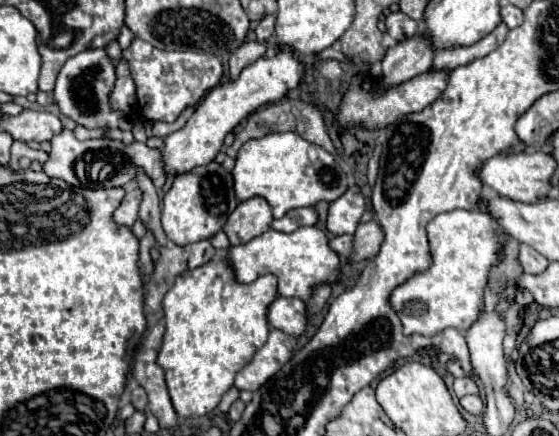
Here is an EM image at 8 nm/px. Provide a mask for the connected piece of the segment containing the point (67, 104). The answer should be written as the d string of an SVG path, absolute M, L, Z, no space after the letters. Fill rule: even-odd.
M103 48L85 50L85 52L71 56L63 64L63 68L57 76L53 96L65 116L69 116L71 120L75 120L77 124L81 124L89 130L93 130L93 128L125 128L127 126L125 114L115 112L109 106L109 92L113 88L113 82L115 82L115 66L107 58L105 50Z

